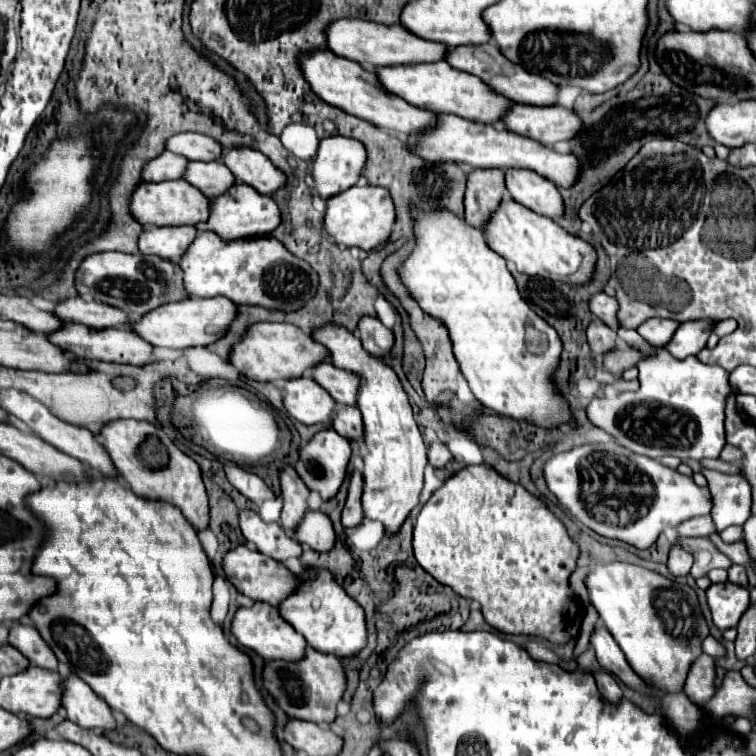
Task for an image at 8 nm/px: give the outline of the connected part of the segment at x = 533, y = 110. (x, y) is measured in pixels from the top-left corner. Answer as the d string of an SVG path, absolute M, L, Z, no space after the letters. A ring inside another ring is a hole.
M512 104L504 118L506 130L532 138L542 144L554 144L558 140L570 140L580 130L580 118L576 112L562 106L528 106Z

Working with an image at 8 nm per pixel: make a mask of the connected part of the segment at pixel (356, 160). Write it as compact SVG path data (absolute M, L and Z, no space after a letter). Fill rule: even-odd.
M328 136L320 140L310 176L314 180L314 194L328 200L356 184L364 168L366 150L354 138Z

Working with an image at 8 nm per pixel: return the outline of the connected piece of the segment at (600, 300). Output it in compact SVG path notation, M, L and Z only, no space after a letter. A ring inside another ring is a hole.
M598 292L588 300L588 306L590 306L590 312L596 318L600 318L604 324L608 324L610 328L618 328L618 322L616 322L618 302L616 302L616 298L612 298L604 292Z

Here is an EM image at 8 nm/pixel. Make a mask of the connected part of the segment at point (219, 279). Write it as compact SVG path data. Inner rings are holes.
M212 232L198 234L188 250L180 256L184 272L184 290L192 298L226 296L236 304L258 304L280 310L298 310L316 292L318 274L308 262L288 254L272 236L248 238L226 244Z

